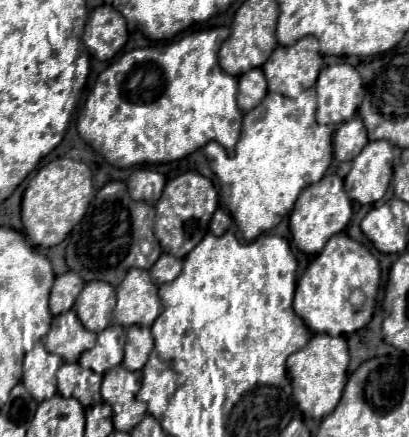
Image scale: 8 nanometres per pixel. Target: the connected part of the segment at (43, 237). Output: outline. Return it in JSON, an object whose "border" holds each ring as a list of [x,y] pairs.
{"border":[[[57,158],[45,164],[29,180],[29,186],[21,202],[21,220],[27,238],[41,248],[57,246],[65,240],[71,228],[85,216],[89,202],[93,200],[93,194],[93,174],[87,164],[71,158]]]}

